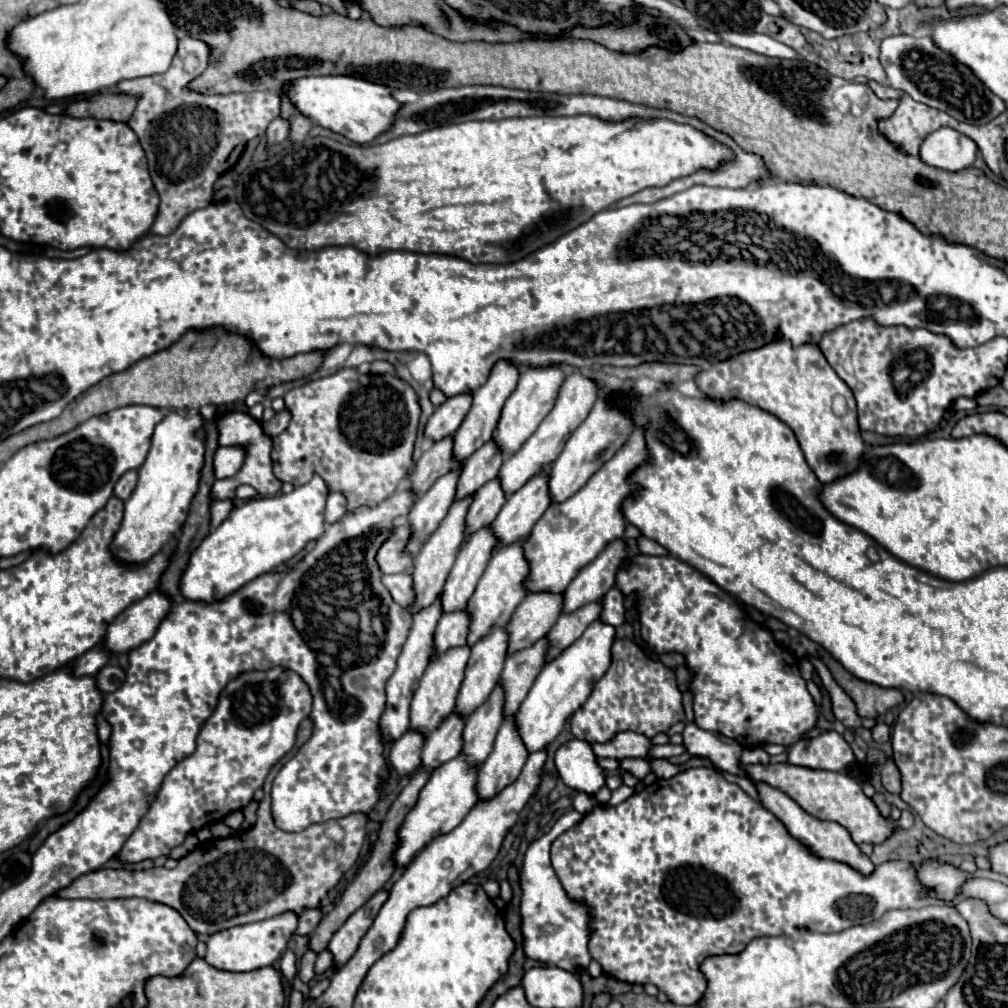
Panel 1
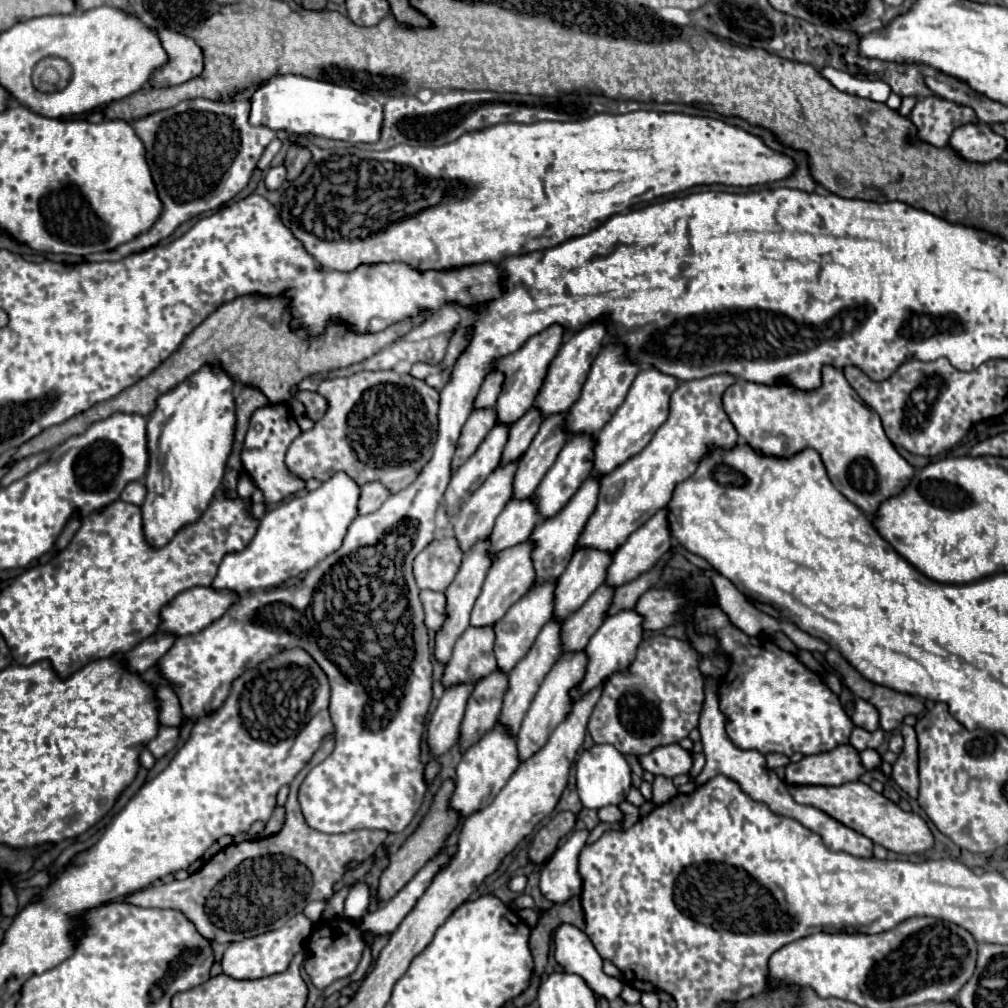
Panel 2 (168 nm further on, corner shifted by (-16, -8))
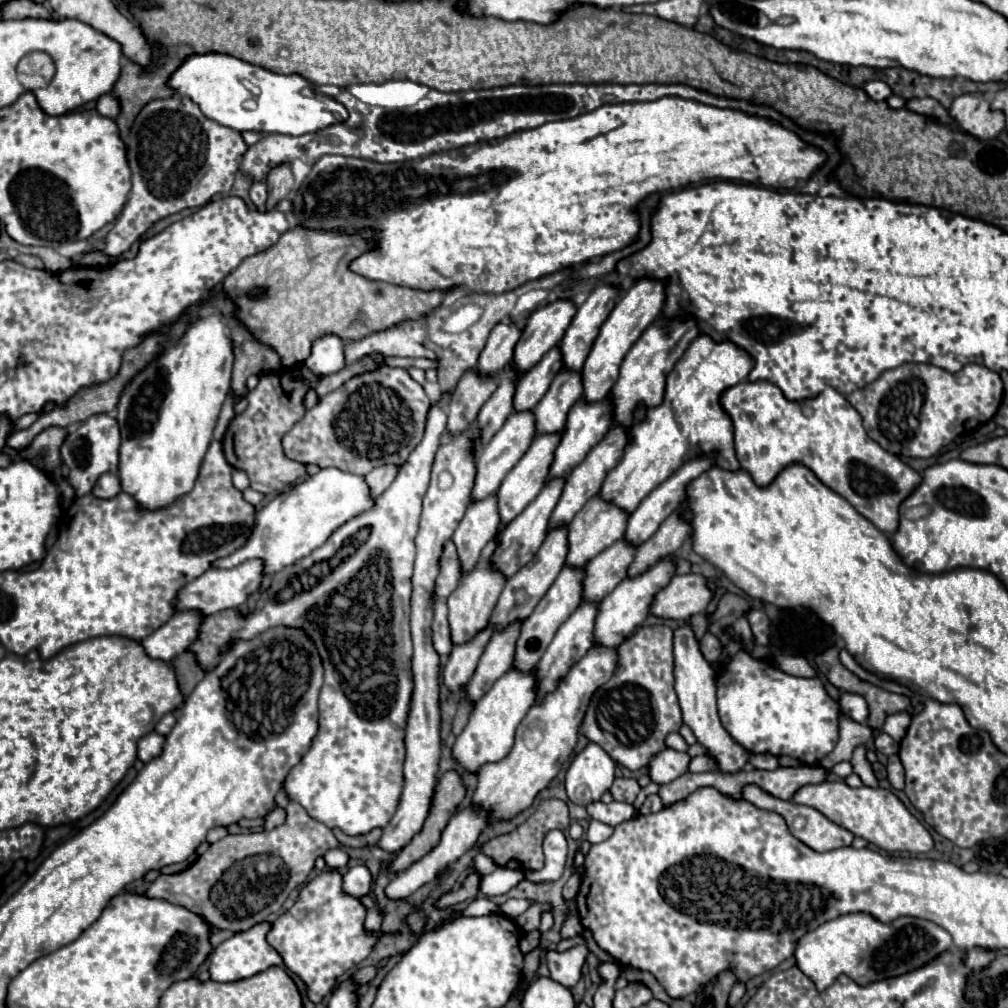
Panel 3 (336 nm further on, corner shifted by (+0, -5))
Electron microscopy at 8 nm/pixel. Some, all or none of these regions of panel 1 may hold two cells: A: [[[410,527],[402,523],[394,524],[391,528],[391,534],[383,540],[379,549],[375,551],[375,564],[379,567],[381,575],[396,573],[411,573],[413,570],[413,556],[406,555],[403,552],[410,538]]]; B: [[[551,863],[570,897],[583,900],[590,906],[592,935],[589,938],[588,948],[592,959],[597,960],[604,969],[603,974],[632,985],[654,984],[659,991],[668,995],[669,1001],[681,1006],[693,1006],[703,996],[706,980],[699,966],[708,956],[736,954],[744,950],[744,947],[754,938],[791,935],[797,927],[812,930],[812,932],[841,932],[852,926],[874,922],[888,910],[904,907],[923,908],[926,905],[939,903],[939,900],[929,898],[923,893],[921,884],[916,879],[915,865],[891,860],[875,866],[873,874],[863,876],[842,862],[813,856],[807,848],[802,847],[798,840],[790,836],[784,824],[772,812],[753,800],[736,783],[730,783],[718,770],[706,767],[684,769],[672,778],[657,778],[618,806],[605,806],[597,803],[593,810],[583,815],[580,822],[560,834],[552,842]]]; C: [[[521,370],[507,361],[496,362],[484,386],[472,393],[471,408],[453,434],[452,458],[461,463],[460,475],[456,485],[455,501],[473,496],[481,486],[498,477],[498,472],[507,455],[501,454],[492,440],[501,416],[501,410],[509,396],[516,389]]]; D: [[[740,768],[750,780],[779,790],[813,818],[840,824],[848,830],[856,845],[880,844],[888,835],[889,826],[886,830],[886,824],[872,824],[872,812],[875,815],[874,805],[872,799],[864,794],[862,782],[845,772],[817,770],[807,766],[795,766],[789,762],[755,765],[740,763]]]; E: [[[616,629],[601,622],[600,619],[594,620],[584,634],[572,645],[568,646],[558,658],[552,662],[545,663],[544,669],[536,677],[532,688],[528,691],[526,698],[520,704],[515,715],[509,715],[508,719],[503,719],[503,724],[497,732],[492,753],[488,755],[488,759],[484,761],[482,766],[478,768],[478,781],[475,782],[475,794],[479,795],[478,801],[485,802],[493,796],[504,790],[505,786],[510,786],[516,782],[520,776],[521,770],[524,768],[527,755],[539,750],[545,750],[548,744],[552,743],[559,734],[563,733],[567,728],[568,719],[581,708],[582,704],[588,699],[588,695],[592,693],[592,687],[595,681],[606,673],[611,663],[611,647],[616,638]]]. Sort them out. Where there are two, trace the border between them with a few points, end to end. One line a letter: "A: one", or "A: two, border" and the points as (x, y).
A: one
B: one
C: two, border (491, 440), (485, 442), (461, 463)
D: one
E: two, border (515, 715), (514, 725), (518, 729), (518, 735), (526, 748), (527, 754)

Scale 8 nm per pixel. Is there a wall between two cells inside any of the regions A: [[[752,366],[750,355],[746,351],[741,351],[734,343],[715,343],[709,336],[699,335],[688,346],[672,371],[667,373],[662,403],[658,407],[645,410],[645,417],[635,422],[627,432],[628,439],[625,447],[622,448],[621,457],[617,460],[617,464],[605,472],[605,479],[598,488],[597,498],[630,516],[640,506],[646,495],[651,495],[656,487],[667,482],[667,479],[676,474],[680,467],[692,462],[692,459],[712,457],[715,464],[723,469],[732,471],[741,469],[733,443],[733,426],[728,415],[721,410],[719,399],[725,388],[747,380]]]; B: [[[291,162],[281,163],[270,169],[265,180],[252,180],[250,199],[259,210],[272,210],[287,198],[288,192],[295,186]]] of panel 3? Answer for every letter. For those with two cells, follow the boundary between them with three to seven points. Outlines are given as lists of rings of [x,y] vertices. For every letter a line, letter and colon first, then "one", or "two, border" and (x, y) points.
A: one
B: two, border (265, 180), (266, 195), (265, 209)

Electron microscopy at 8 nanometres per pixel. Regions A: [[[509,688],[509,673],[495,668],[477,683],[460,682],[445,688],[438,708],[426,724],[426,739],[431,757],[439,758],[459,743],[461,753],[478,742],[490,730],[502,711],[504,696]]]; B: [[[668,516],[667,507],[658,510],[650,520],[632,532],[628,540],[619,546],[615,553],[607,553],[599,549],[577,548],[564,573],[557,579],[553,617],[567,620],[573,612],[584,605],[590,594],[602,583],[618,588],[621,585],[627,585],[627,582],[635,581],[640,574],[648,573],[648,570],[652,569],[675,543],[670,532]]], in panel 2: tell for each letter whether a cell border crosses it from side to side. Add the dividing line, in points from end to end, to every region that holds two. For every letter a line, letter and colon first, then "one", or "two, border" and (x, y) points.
A: two, border (475, 683), (467, 699), (461, 720), (459, 742)
B: two, border (613, 553), (611, 561), (605, 568), (605, 582)

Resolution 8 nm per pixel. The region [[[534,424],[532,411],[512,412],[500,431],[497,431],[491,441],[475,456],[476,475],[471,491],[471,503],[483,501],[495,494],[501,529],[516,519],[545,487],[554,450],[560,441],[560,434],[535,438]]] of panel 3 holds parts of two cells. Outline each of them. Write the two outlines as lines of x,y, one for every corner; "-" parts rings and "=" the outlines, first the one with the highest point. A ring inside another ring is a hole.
532,411
523,413
512,412
512,415
506,419
504,426
492,436
491,441
482,447
479,454
475,456
476,475
471,491
471,503
483,501
492,494
496,494
497,487
500,487
506,474
512,470
512,467
520,461
526,450
530,448
534,438
534,424
=
560,434
544,435
541,438
533,438
530,448
526,450
520,461
512,467
512,470
502,480
500,487
497,487
497,511
501,523
501,529
506,528
536,496
539,495
547,482
548,472
552,463
554,450
560,441

